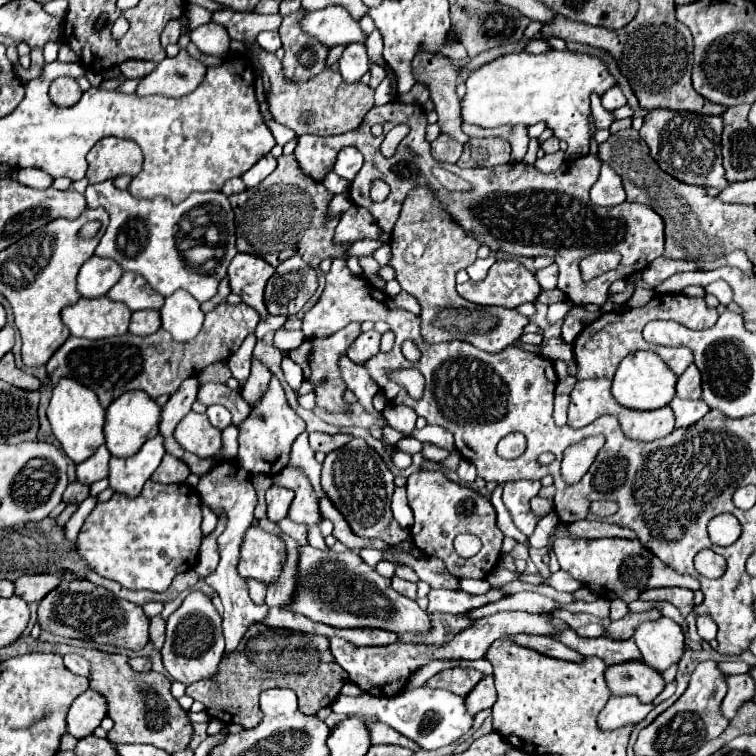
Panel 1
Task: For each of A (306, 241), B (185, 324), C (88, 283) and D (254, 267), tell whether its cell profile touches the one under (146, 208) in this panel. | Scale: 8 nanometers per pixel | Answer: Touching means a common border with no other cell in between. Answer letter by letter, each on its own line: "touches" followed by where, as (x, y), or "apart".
A: touches (234, 221)
B: touches (187, 292)
C: touches (112, 259)
D: touches (229, 265)

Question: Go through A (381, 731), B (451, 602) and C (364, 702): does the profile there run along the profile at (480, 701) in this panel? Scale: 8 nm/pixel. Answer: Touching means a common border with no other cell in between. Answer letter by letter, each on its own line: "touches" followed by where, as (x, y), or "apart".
A: apart
B: apart
C: touches (466, 708)

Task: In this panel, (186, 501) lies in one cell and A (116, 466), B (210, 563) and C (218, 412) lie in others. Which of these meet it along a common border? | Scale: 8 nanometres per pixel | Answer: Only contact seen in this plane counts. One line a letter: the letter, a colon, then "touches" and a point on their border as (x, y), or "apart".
A: touches (137, 495)
B: touches (197, 553)
C: apart

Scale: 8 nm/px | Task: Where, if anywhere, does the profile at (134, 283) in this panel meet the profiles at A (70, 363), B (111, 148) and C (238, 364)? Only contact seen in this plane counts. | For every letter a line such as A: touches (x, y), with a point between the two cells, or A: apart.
A: apart
B: apart
C: apart

